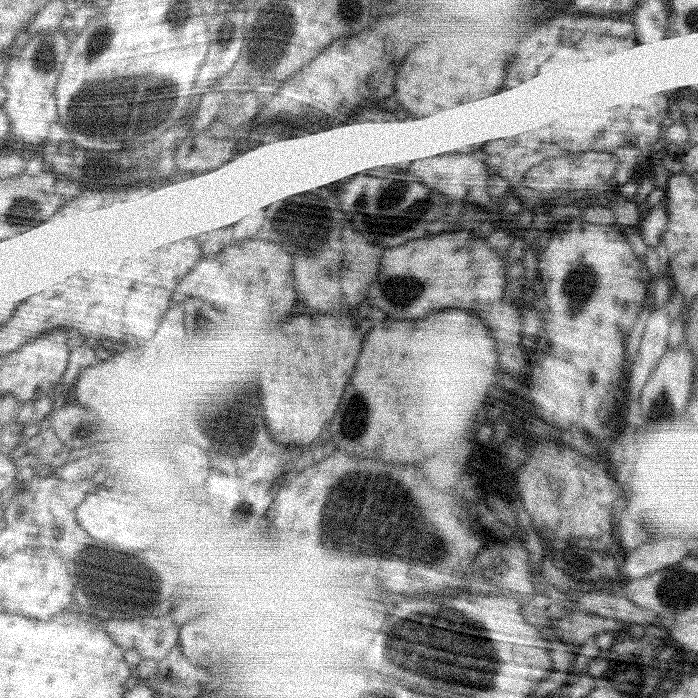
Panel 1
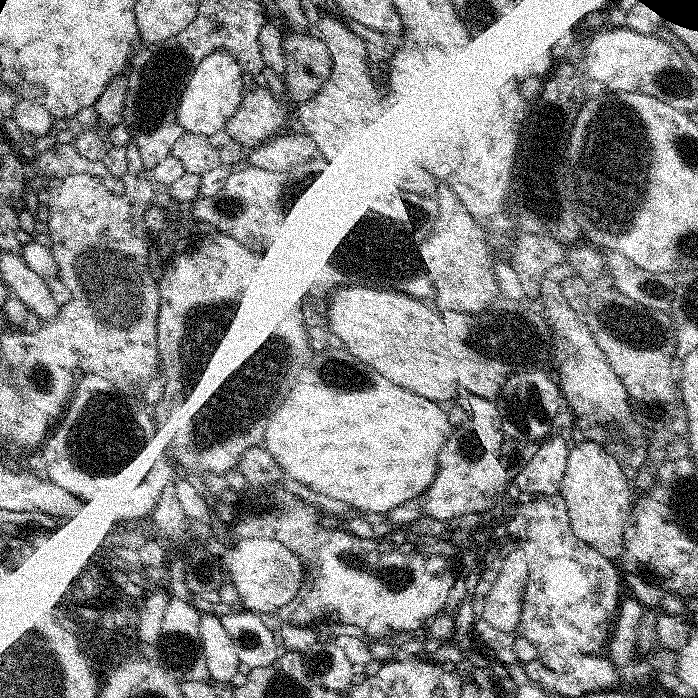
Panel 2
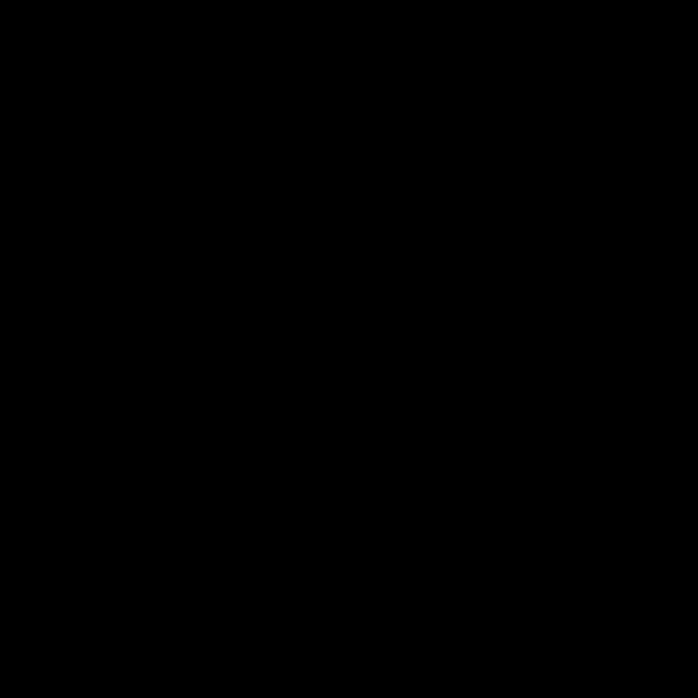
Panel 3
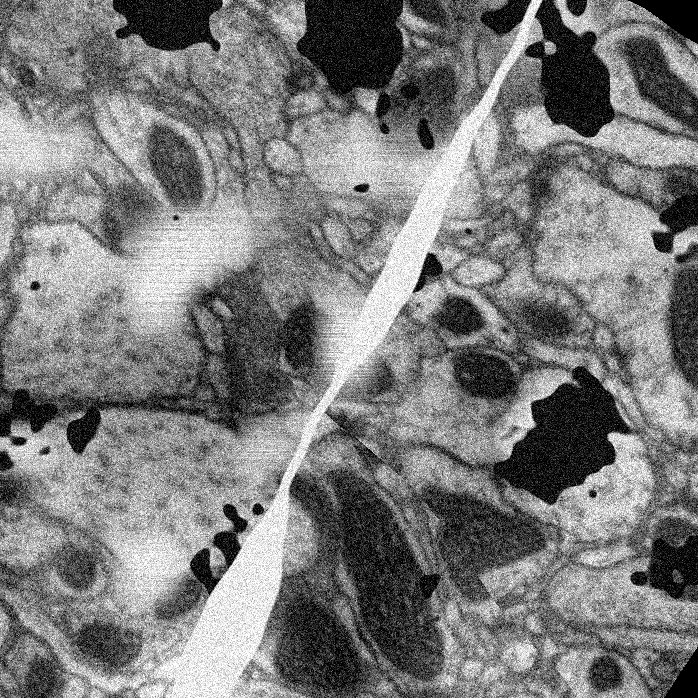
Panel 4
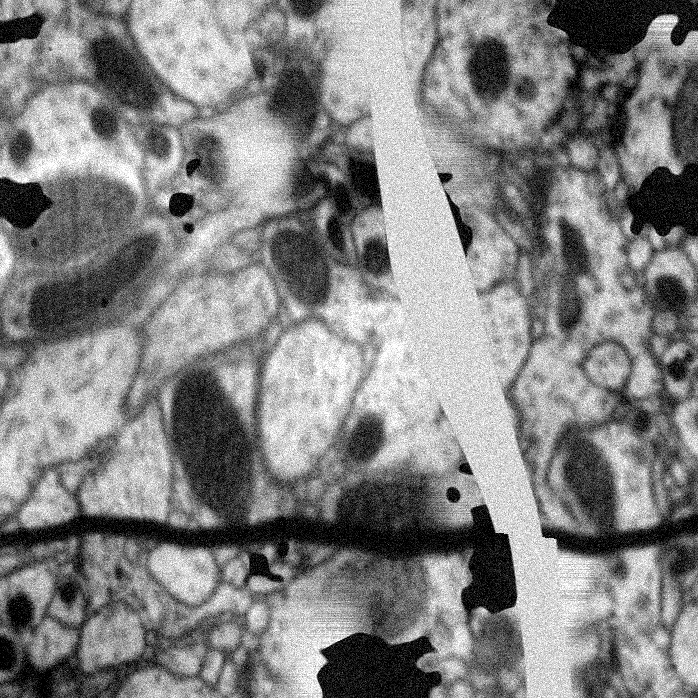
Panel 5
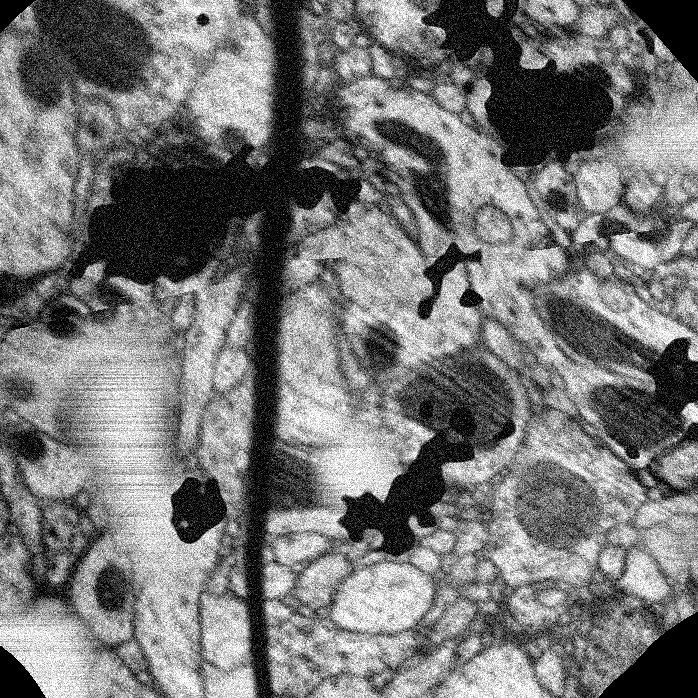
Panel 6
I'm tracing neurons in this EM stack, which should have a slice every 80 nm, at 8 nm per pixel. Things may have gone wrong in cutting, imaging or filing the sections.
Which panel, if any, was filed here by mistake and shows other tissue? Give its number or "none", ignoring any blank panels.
4

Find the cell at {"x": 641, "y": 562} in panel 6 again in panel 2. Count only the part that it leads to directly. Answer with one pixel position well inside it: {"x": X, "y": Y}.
{"x": 20, "y": 280}

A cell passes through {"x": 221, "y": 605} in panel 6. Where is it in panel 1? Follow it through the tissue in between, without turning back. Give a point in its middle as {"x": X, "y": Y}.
{"x": 32, "y": 370}

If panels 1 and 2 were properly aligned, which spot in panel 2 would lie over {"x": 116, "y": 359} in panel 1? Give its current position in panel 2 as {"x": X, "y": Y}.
{"x": 369, "y": 77}

